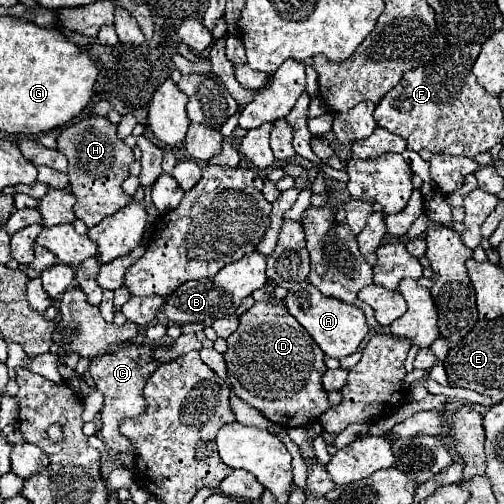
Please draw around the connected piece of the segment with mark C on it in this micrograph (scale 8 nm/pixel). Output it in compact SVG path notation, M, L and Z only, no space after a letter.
M142 345L124 347L116 353L102 355L90 363L88 373L94 379L96 389L104 395L104 407L100 411L102 413L102 437L104 437L106 445L112 447L116 453L130 453L132 457L136 455L134 443L128 441L128 437L124 437L120 433L120 425L124 419L138 417L146 411L146 399L142 395L142 389L156 367L158 367L158 363L150 359L150 347L142 347Z

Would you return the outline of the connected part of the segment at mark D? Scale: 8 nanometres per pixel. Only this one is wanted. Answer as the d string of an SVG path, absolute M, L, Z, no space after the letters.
M254 303L240 317L238 329L226 341L228 351L224 359L236 397L258 409L272 423L304 427L314 423L330 407L320 383L326 371L324 353L284 305Z

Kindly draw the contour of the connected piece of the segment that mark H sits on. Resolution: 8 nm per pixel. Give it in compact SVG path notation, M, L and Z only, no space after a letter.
M90 115L64 127L56 137L56 143L56 149L68 159L70 189L76 197L74 213L88 227L98 225L104 217L116 213L132 201L132 197L124 193L122 181L128 177L128 167L134 163L134 155L132 149L122 139L118 139L114 123L110 123L106 117Z

